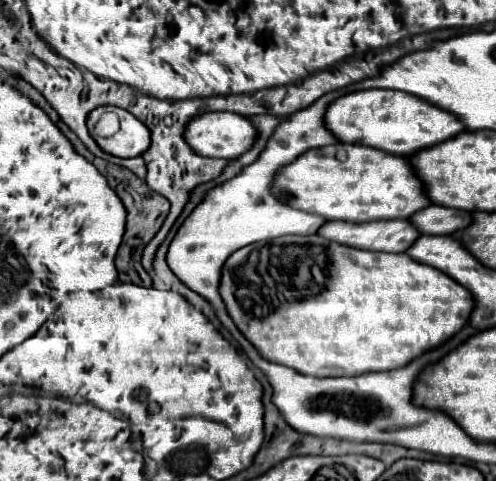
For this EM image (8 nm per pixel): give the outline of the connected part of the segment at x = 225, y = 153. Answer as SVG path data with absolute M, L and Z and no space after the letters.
M204 112L204 114L190 118L190 122L186 124L186 130L184 130L184 138L186 138L186 144L200 156L234 160L252 148L254 138L256 138L256 128L248 122L248 118L244 118L240 114Z

